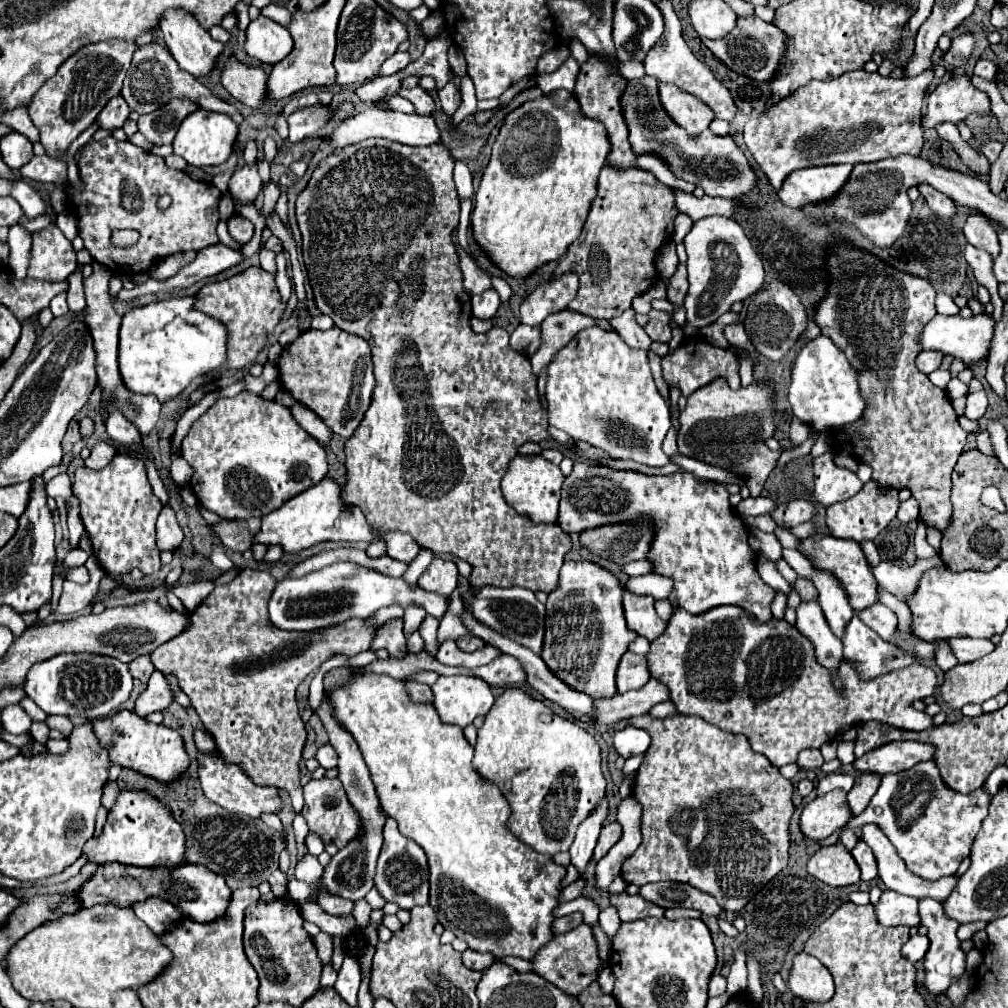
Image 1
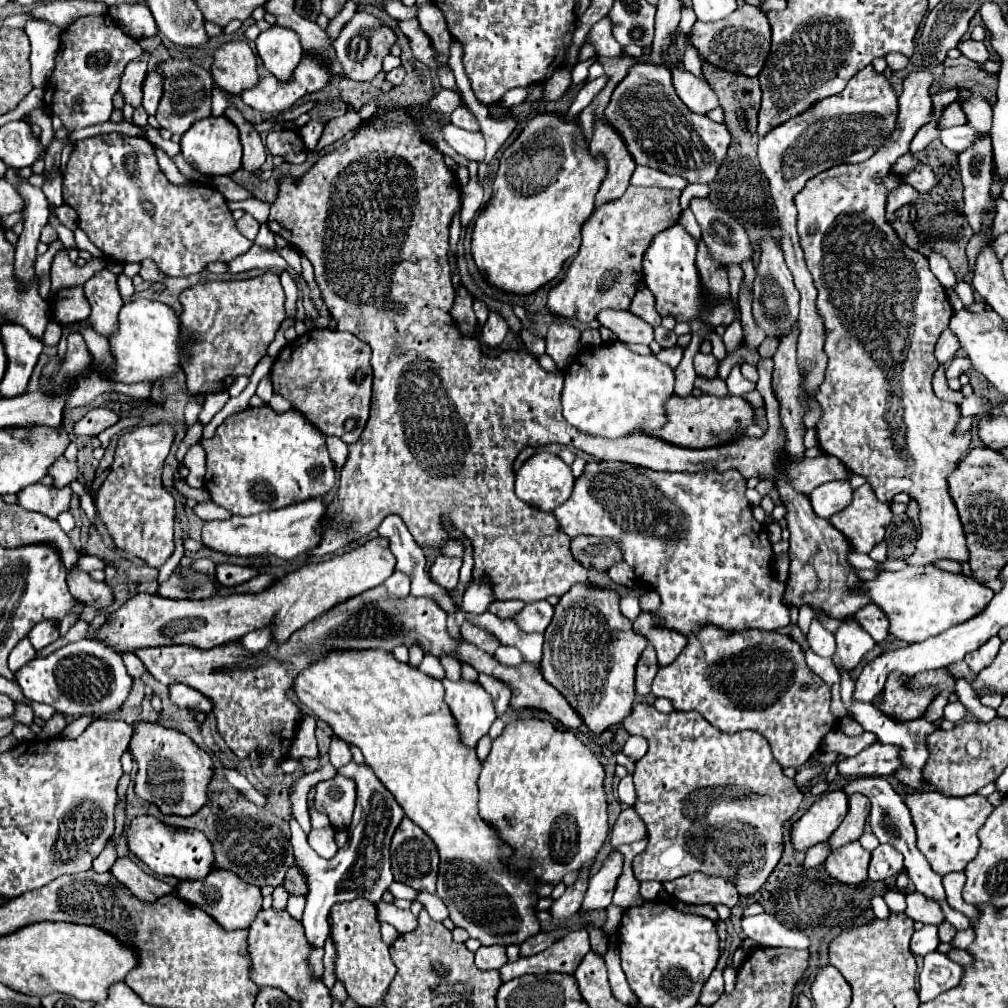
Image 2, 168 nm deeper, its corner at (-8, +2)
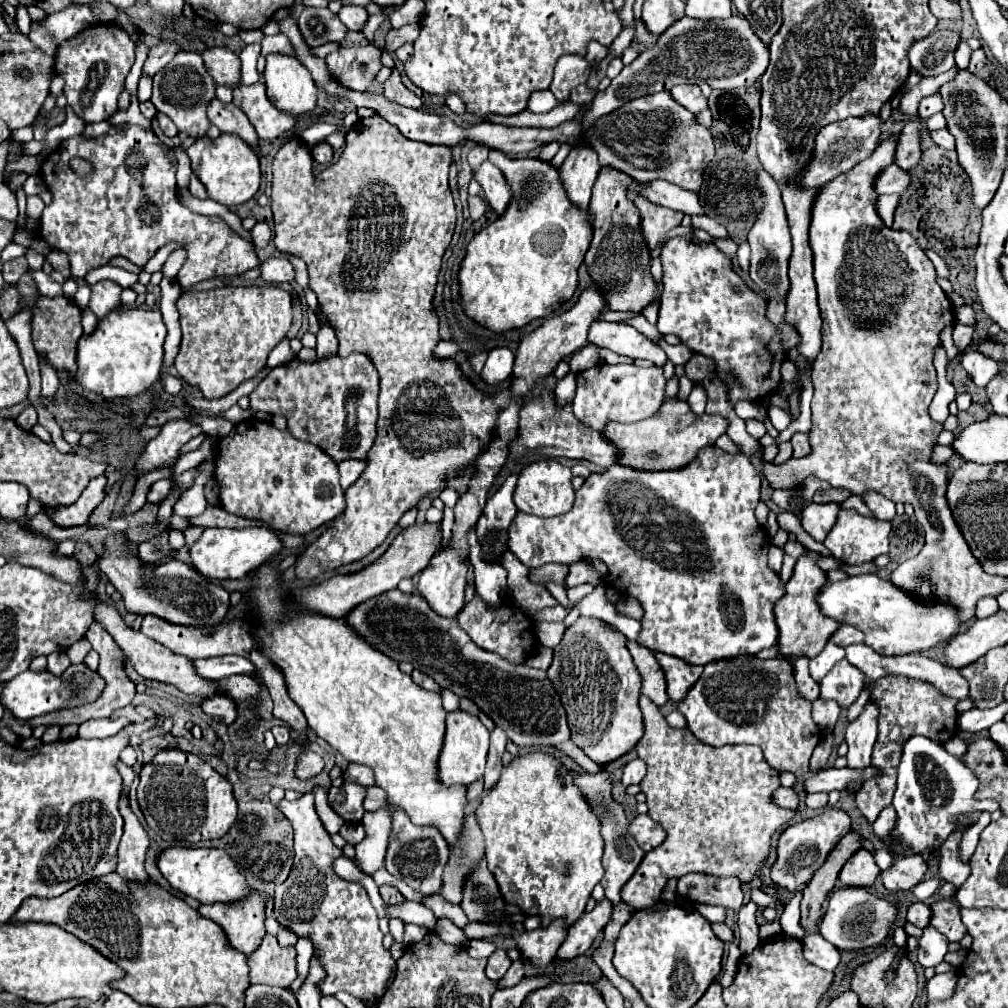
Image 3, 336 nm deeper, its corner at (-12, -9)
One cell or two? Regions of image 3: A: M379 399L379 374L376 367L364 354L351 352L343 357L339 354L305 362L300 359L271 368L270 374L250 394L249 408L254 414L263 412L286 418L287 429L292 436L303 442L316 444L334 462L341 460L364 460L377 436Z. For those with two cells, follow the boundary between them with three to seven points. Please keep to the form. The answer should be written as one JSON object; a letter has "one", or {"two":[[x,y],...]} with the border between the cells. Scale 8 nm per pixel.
{"A":"one"}

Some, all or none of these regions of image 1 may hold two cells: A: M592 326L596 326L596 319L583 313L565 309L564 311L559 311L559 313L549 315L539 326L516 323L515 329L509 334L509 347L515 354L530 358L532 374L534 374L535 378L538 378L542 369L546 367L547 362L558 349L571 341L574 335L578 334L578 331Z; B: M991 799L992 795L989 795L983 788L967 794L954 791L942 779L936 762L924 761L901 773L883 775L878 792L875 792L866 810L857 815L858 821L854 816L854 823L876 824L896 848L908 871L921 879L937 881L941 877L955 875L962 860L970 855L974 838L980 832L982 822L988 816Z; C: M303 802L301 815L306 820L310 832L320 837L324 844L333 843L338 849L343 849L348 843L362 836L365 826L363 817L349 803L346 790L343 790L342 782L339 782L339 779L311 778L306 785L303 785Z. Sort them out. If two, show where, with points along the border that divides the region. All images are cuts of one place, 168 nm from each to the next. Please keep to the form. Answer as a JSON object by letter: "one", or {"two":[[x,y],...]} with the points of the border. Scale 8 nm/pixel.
{"A":{"two":[[539,325],[541,343],[530,358]]},"B":"one","C":"one"}

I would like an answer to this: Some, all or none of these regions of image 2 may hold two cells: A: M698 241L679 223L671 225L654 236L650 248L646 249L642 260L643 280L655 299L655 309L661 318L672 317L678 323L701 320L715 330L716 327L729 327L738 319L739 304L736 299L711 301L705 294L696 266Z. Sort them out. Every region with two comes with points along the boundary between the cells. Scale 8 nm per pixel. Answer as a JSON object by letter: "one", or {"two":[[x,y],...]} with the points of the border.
{"A":"one"}

